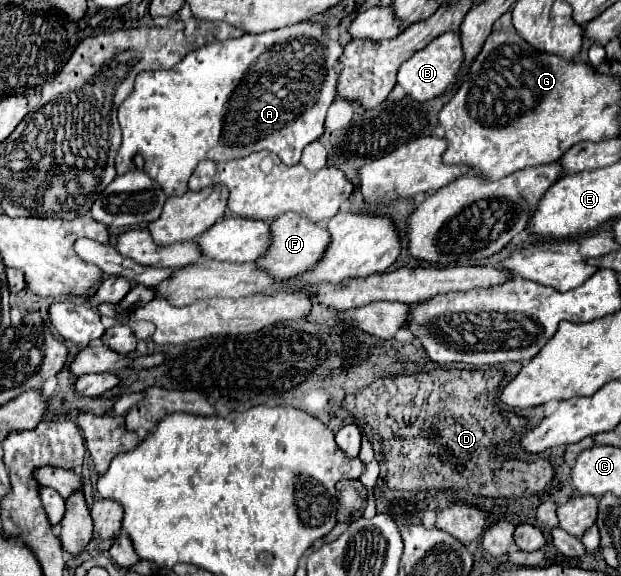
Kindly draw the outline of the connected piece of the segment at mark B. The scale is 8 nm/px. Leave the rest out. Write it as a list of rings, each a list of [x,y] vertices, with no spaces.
[[[446,32],[434,38],[426,48],[418,50],[410,60],[406,60],[398,70],[398,84],[418,102],[432,100],[444,94],[448,88],[456,86],[460,68],[464,64],[464,50],[458,32]]]

